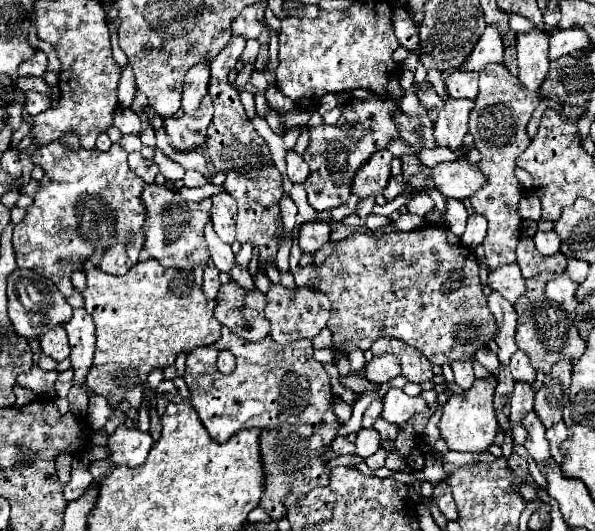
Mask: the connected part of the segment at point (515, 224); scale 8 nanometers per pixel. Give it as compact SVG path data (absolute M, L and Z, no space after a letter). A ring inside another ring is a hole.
M488 64L480 70L478 88L476 108L470 114L468 126L476 148L482 152L480 170L486 176L486 184L474 192L470 202L474 212L488 220L488 234L484 238L486 264L488 268L498 268L502 264L516 264L516 246L522 230L522 220L516 212L516 206L522 198L522 186L514 176L514 168L516 158L530 144L526 124L540 104L540 98L538 94L526 94L526 90L518 86L518 78L512 76L504 64Z

